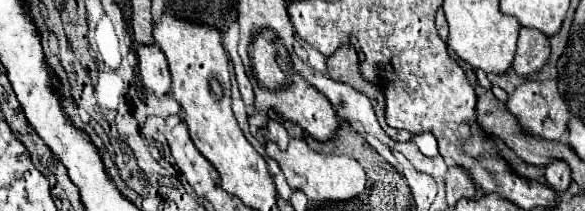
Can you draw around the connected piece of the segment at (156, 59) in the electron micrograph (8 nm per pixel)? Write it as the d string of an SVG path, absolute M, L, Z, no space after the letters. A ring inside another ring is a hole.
M137 44L135 54L143 86L149 88L155 96L165 96L171 88L171 78L163 52L157 48L157 44Z

